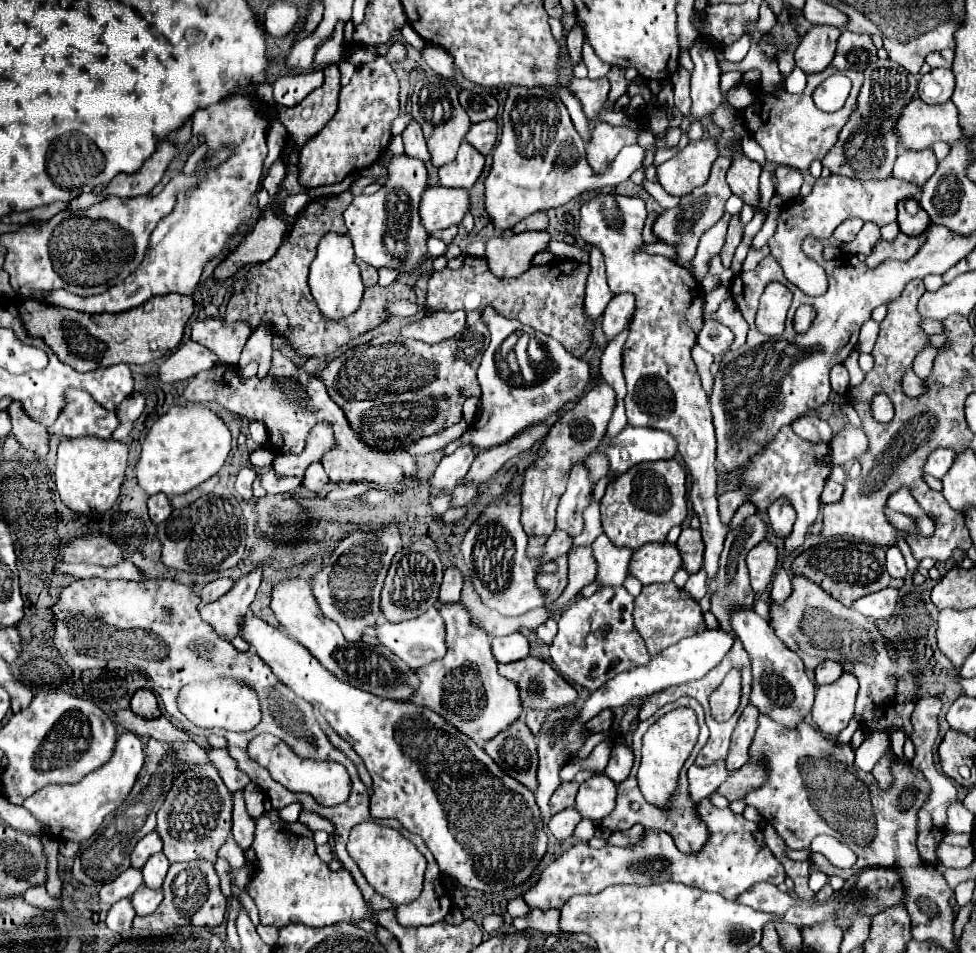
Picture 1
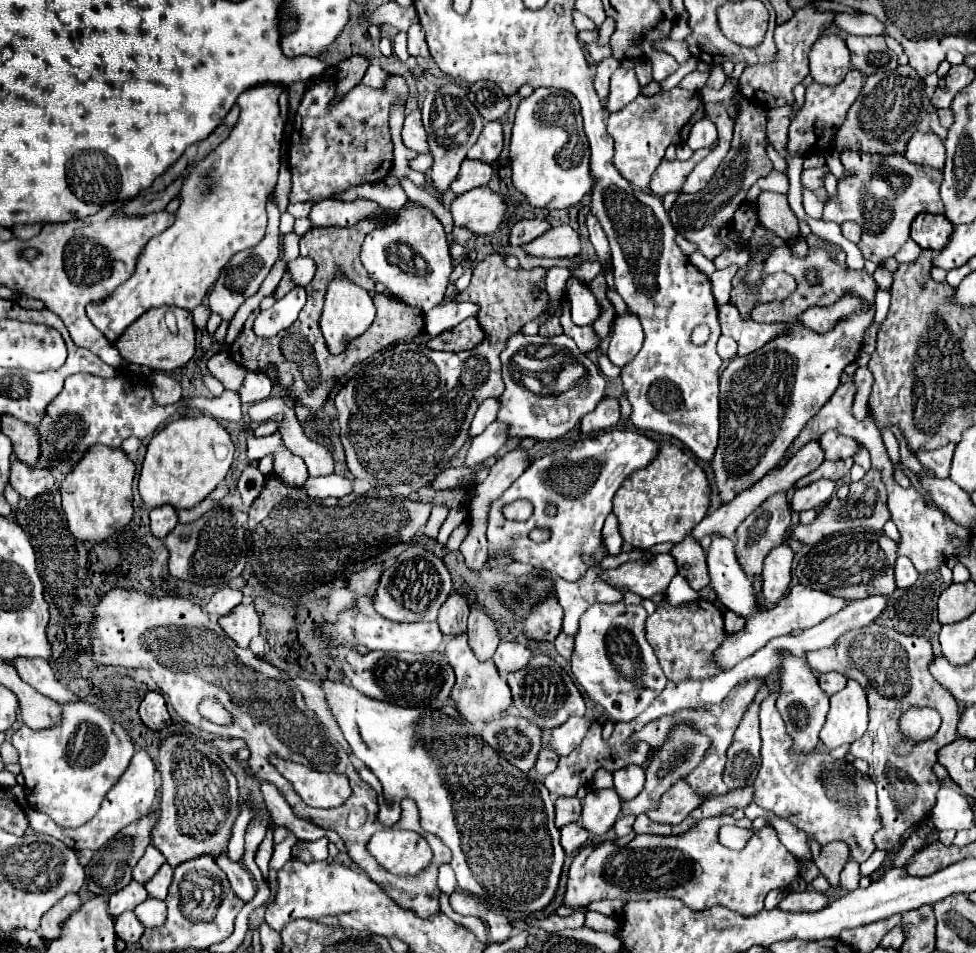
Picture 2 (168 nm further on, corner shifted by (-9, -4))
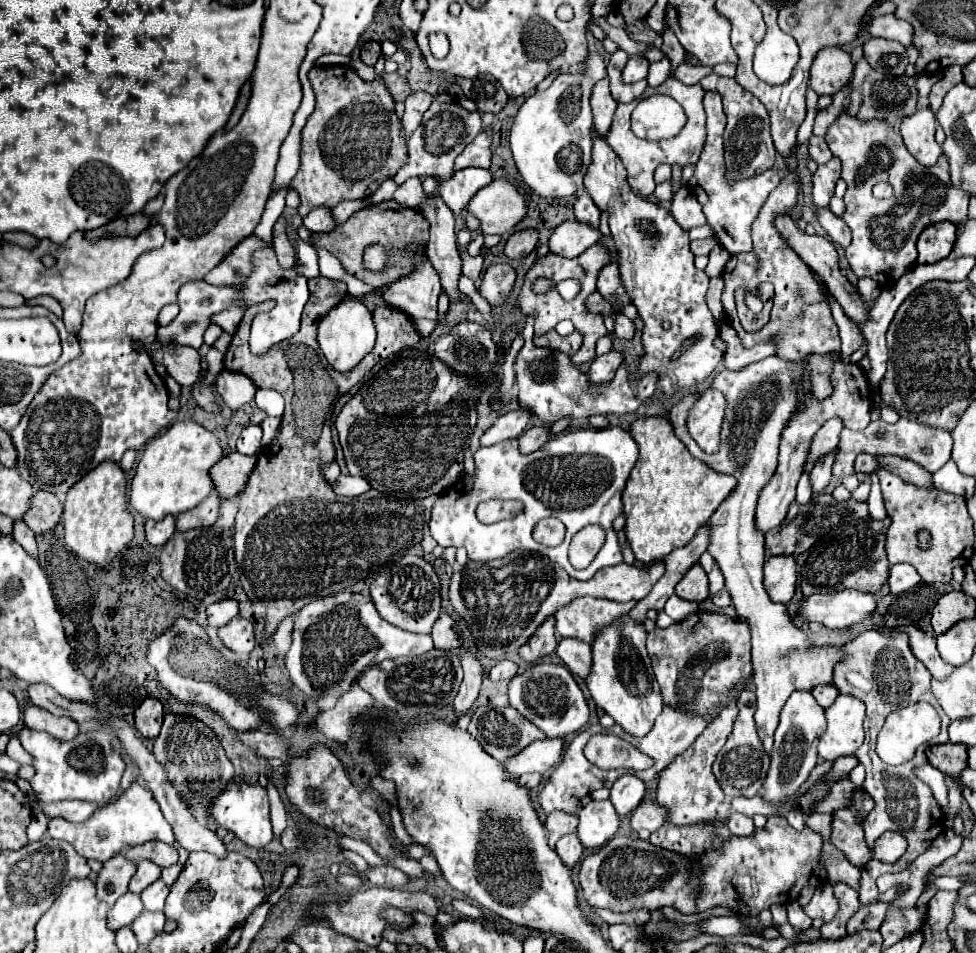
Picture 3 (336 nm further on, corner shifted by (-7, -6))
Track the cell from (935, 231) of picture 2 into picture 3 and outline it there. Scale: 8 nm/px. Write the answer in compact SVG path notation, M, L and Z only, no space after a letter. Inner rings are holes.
M946 223L930 225L918 239L918 263L936 263L950 255L956 243L956 227Z

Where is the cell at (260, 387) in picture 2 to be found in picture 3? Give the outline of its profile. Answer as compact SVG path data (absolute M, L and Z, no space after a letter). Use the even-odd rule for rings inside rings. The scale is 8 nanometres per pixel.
M258 389L254 403L268 417L282 417L282 413L284 413L284 397L280 393L276 393L274 389Z

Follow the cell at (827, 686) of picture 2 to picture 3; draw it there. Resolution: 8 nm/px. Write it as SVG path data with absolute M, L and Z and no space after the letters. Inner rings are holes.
M818 685L812 691L812 695L814 695L814 699L818 701L820 707L828 709L834 703L834 699L838 697L838 689L836 689L836 685Z

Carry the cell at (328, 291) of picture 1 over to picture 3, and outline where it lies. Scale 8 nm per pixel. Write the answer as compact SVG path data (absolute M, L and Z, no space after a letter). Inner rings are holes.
M344 299L340 305L330 309L326 317L322 317L318 327L318 345L326 357L326 361L336 371L352 371L354 365L358 365L364 355L368 355L376 341L376 329L372 321L372 313L366 309L366 305L358 299Z

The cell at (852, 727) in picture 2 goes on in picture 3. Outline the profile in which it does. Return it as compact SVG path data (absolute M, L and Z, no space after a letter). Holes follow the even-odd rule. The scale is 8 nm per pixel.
M838 695L834 705L826 709L828 729L820 737L818 755L824 761L834 761L842 755L852 755L864 741L864 705L856 697Z

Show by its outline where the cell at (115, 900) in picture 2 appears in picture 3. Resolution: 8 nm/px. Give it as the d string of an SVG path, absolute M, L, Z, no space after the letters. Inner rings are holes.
M124 893L114 907L110 907L110 913L108 913L108 927L112 931L118 931L120 927L126 927L126 925L132 925L134 919L144 911L142 907L142 901L140 901L140 895L136 893Z

